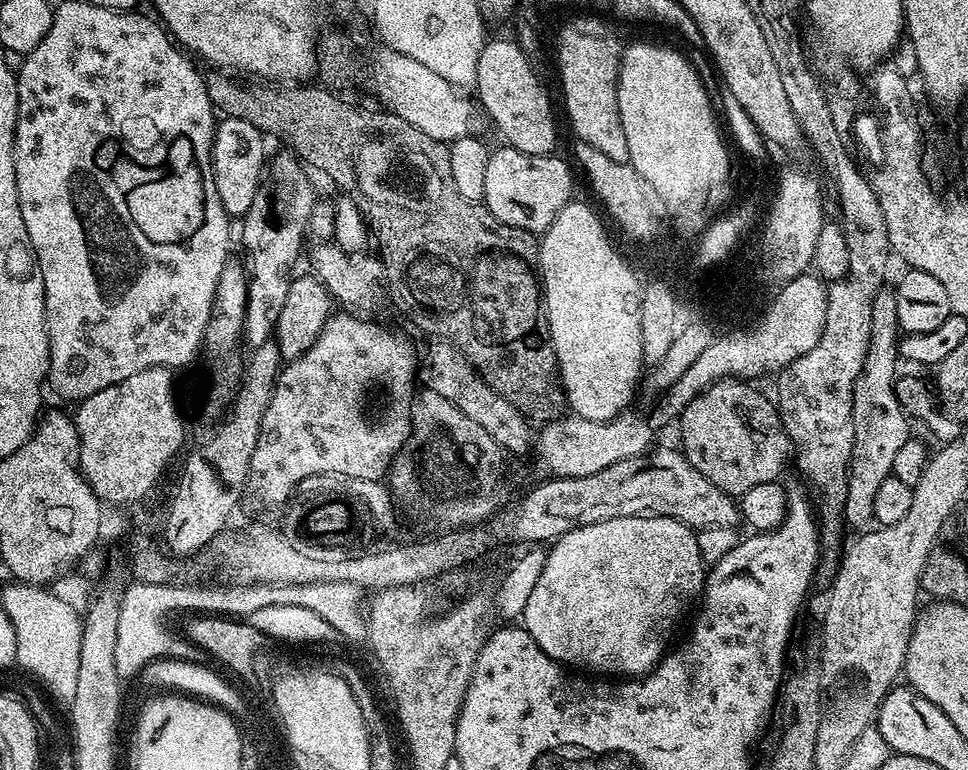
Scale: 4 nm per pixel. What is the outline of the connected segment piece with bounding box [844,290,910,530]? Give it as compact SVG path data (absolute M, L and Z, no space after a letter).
M881 290L872 303L870 342L865 356L864 369L853 386L854 446L848 463L848 489L844 503L844 522L849 529L864 530L873 523L876 514L878 486L892 475L894 457L898 449L910 438L910 417L899 404L895 393L898 372L898 341L902 333L896 309L896 293Z

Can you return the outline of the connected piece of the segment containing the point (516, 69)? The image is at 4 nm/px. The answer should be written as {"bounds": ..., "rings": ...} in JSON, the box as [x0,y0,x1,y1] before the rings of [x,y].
{"bounds":[474,39,557,156],"rings":[[[489,39],[478,54],[478,74],[474,91],[480,95],[479,107],[486,116],[488,111],[489,118],[504,135],[503,143],[507,147],[517,148],[526,154],[547,156],[557,151],[556,120],[552,117],[548,92],[540,85],[532,66],[533,61],[522,52],[515,39]]]}

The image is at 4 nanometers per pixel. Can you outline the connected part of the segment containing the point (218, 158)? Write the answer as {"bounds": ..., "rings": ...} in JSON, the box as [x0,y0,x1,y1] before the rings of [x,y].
{"bounds":[210,119,266,218],"rings":[[[221,119],[216,126],[216,135],[212,138],[210,153],[210,171],[212,183],[216,185],[220,201],[229,217],[243,218],[254,202],[256,191],[262,186],[260,167],[266,164],[264,158],[265,137],[257,128],[245,120]]]}

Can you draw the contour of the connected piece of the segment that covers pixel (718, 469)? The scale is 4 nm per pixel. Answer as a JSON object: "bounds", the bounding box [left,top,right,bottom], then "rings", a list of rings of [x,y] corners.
{"bounds":[678,378,790,498],"rings":[[[740,378],[717,380],[704,392],[699,392],[688,403],[678,417],[680,423],[680,444],[684,456],[714,486],[727,492],[733,498],[746,494],[746,490],[754,490],[754,486],[762,486],[762,482],[771,480],[779,481],[780,471],[784,468],[784,459],[790,456],[790,441],[784,433],[784,427],[777,412],[777,405],[768,400],[756,388],[751,388],[751,383]]]}

